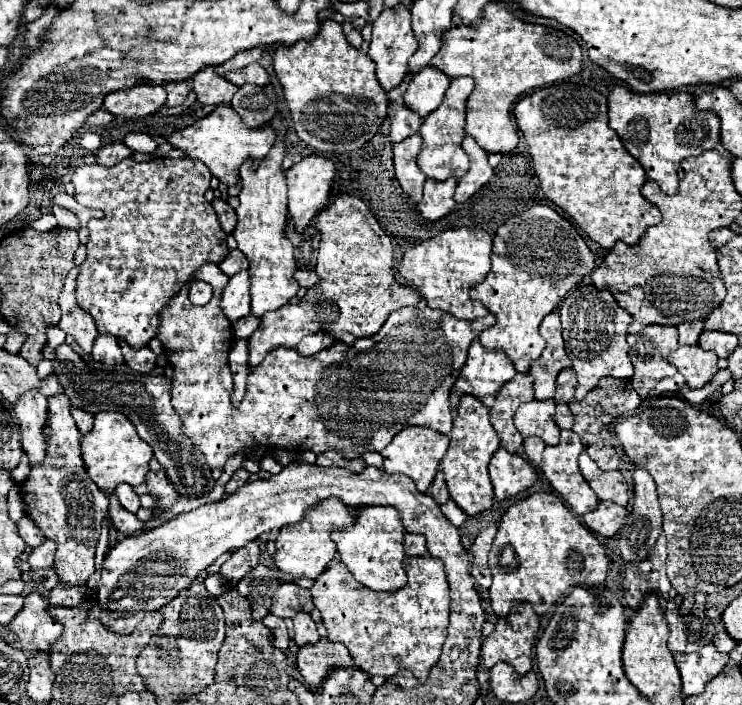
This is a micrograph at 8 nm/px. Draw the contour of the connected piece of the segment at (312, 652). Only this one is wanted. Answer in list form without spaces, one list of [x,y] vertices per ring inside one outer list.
[[[319,640],[313,646],[303,646],[297,654],[297,668],[311,688],[319,688],[335,668],[351,668],[353,660],[345,646]]]

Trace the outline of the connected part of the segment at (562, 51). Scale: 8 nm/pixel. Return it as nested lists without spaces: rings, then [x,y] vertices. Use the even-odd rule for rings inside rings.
[[[489,2],[483,8],[483,14],[475,26],[465,26],[457,16],[453,28],[443,32],[443,46],[437,56],[429,62],[429,66],[437,66],[449,78],[469,76],[475,80],[475,88],[467,98],[467,122],[465,132],[467,136],[475,138],[477,144],[489,154],[505,154],[511,152],[519,144],[519,134],[515,128],[515,118],[511,116],[513,106],[521,96],[527,92],[541,88],[545,84],[553,84],[557,80],[565,80],[581,70],[581,46],[561,30],[527,24],[517,20],[503,2]]]

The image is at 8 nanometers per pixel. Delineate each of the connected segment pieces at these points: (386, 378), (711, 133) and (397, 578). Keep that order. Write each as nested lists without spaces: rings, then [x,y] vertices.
[[[205,264],[195,272],[193,280],[209,282],[213,288],[213,298],[205,306],[193,306],[187,296],[189,284],[185,284],[161,314],[157,338],[163,342],[165,356],[173,366],[171,406],[183,420],[183,432],[205,454],[211,468],[223,468],[227,458],[231,458],[239,450],[259,450],[265,454],[277,448],[295,454],[301,454],[305,450],[311,450],[315,454],[337,450],[343,452],[345,458],[359,458],[367,452],[381,452],[407,426],[427,426],[441,434],[449,434],[453,426],[449,392],[467,360],[471,342],[495,322],[493,314],[481,320],[459,320],[451,314],[443,314],[441,310],[415,306],[395,310],[377,334],[361,338],[353,346],[335,342],[331,348],[321,350],[319,354],[309,358],[291,348],[275,348],[249,374],[247,394],[241,406],[233,408],[229,402],[231,370],[227,360],[233,346],[233,330],[231,322],[219,308],[221,292],[229,278],[221,274],[219,266]]]
[[[615,86],[609,92],[607,100],[609,100],[609,126],[617,132],[623,146],[641,162],[641,166],[645,168],[647,178],[657,182],[657,186],[665,194],[675,194],[677,192],[677,186],[679,186],[677,166],[681,164],[681,160],[685,160],[687,156],[699,156],[707,150],[713,150],[719,144],[721,126],[719,126],[717,114],[697,110],[695,108],[695,96],[689,90],[667,90],[667,92],[655,92],[655,94],[635,94],[633,90],[629,90],[625,86]]]
[[[365,506],[357,510],[353,526],[345,530],[333,530],[331,538],[337,544],[341,562],[349,568],[357,582],[371,590],[385,590],[393,592],[407,584],[407,574],[401,566],[405,556],[403,538],[405,528],[401,524],[401,514],[395,508],[385,506]]]

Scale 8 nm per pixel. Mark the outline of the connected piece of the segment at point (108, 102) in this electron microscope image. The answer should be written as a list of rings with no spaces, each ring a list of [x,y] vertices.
[[[139,84],[129,90],[111,92],[105,96],[103,106],[119,118],[137,120],[147,118],[155,114],[165,104],[165,88],[163,84],[151,86],[151,84]]]

